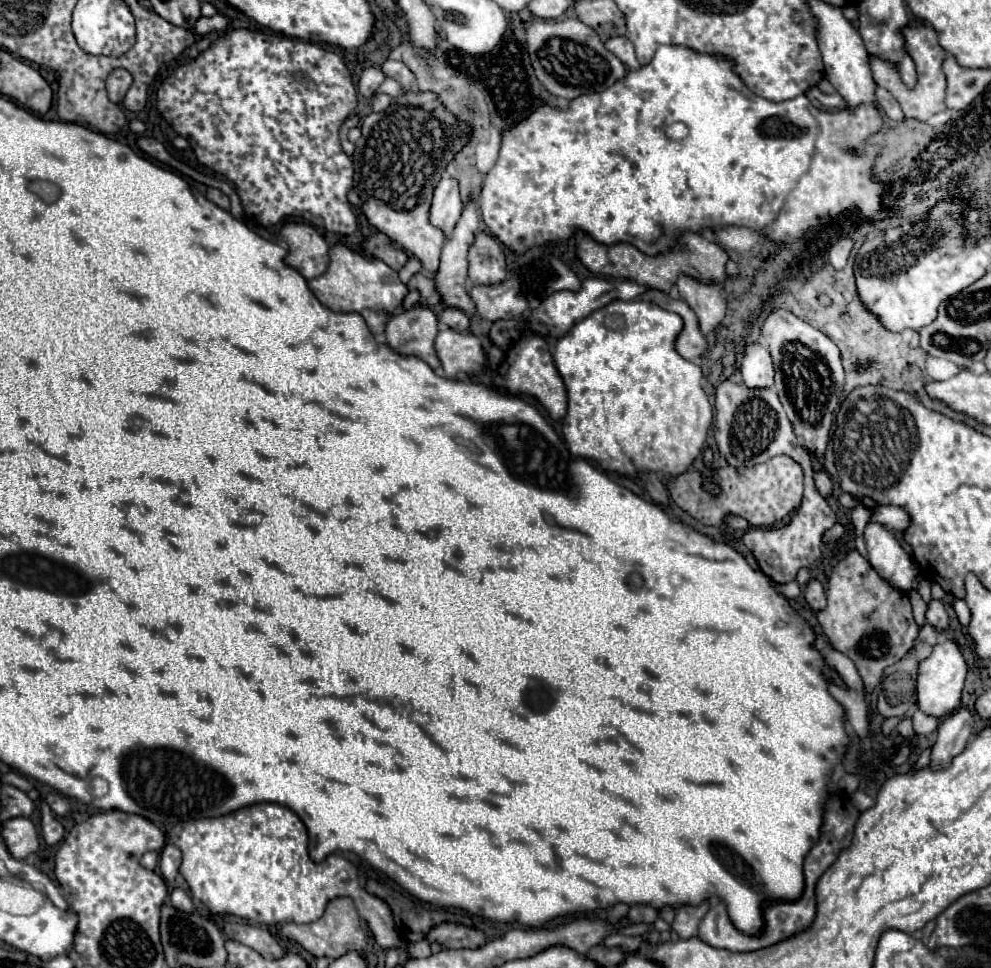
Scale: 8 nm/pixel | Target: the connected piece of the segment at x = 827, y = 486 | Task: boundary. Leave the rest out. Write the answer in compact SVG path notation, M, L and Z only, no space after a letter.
M817 471L815 473L815 485L819 487L819 491L821 491L821 495L831 495L831 489L833 489L833 483L831 483L831 479L823 473L823 471Z

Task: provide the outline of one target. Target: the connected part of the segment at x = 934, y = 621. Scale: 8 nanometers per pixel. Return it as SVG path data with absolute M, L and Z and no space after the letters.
M931 599L931 603L927 605L927 623L931 623L933 627L939 627L939 629L947 629L949 615L947 615L945 605L939 599Z

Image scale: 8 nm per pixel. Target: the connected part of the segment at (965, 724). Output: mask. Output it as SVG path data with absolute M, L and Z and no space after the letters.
M955 709L939 725L939 737L933 745L931 763L947 763L951 755L959 755L967 745L975 727L975 713L969 709Z

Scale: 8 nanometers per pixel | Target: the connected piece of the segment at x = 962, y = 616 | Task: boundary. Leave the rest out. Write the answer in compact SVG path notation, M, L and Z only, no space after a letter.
M954 598L952 607L959 622L962 626L967 627L970 622L971 613L966 602L962 599Z

